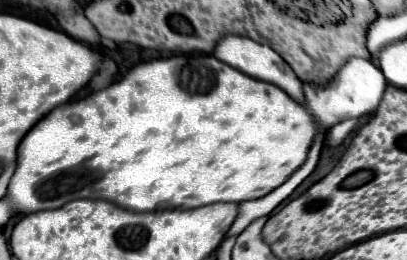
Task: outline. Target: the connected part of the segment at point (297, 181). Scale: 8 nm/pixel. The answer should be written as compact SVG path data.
M319 129L317 135L315 135L315 139L313 139L313 145L311 145L311 149L309 149L309 155L307 155L303 167L299 167L299 171L291 173L289 179L287 179L283 185L275 187L273 191L269 191L267 195L263 195L263 197L259 197L259 199L239 203L237 219L233 221L233 225L231 225L231 229L227 231L225 237L237 237L237 235L241 235L241 233L251 225L251 221L255 221L255 219L259 219L259 217L271 215L271 211L273 211L281 201L285 201L285 199L315 171L315 167L317 167L317 163L319 163L321 149L323 149L323 139L325 139L325 129Z

